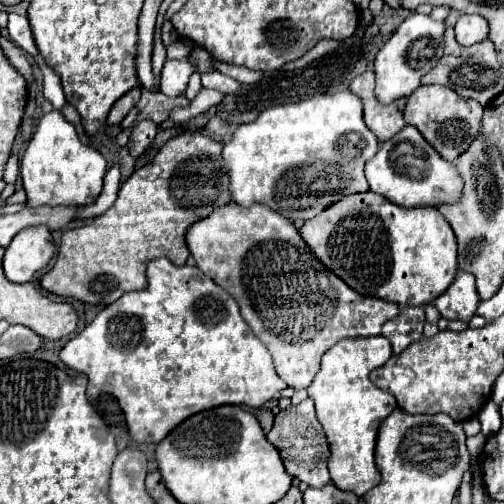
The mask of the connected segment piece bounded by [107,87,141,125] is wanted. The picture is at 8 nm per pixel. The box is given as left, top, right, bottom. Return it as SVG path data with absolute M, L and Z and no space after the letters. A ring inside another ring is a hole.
M139 87L131 89L127 95L123 95L123 97L113 105L107 123L111 123L111 125L119 125L119 123L123 121L123 117L125 117L125 115L135 107L135 105L137 105L139 95L141 95L141 89L139 89Z

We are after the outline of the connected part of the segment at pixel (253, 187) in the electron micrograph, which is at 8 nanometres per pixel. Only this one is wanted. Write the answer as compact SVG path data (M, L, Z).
M353 91L317 93L309 99L289 105L275 105L265 109L257 121L243 123L229 143L223 145L223 159L229 167L233 201L241 207L265 203L273 211L289 219L313 219L325 207L343 199L345 195L369 191L363 167L379 149L375 133L363 123L363 103Z

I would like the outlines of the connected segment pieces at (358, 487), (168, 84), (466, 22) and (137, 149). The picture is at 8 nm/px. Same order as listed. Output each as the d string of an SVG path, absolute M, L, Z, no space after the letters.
M383 335L371 339L343 339L323 355L321 369L307 387L329 443L327 465L331 483L343 491L355 493L357 497L363 497L379 483L379 471L375 467L377 429L381 421L397 407L391 393L377 389L369 381L369 373L387 363L389 357L391 345Z
M191 57L165 61L163 73L161 73L161 87L159 87L159 91L165 93L165 95L169 95L169 97L183 95L189 77L195 71L197 71L197 67L195 67L195 63L193 63Z
M463 15L455 25L455 39L465 47L485 41L487 35L489 27L481 15Z
M139 121L133 131L131 131L131 137L129 137L129 153L133 157L139 157L149 145L151 141L155 139L157 135L157 125L153 121Z

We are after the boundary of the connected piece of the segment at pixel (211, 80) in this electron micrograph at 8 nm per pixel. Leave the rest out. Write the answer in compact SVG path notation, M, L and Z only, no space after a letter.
M209 71L209 73L201 73L201 83L203 87L213 88L227 93L235 93L239 89L239 83L219 71Z

